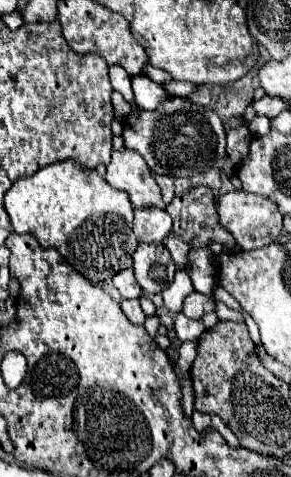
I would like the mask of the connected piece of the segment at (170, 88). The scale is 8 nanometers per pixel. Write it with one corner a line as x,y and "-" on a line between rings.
170,80
170,82
162,82
160,84
168,94
174,94
174,96
188,96
196,86
192,84
186,84
186,82
178,82
178,80

